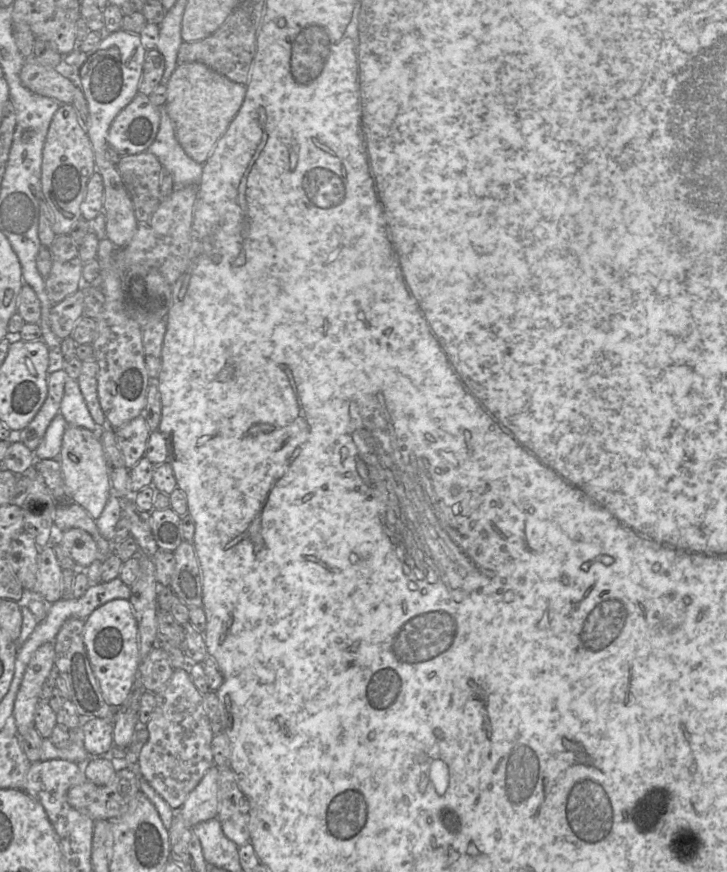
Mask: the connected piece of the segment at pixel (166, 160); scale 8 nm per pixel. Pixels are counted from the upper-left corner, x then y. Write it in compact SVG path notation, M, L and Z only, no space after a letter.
M164 107L160 108L160 124L157 135L147 149L157 157L161 165L170 171L176 187L198 185L203 164L191 159L178 142L173 123Z

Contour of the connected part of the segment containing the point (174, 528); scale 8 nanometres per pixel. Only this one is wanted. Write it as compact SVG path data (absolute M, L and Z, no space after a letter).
M171 507L153 509L150 512L150 526L159 549L174 552L183 541L181 518Z

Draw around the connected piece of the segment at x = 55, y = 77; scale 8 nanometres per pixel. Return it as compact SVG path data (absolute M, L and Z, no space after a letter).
M34 57L26 58L20 80L31 92L54 99L61 104L72 104L74 82L50 66L41 65Z

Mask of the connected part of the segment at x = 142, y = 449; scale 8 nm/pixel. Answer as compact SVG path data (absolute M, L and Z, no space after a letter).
M142 415L116 429L116 440L128 469L132 469L145 456L150 432Z

